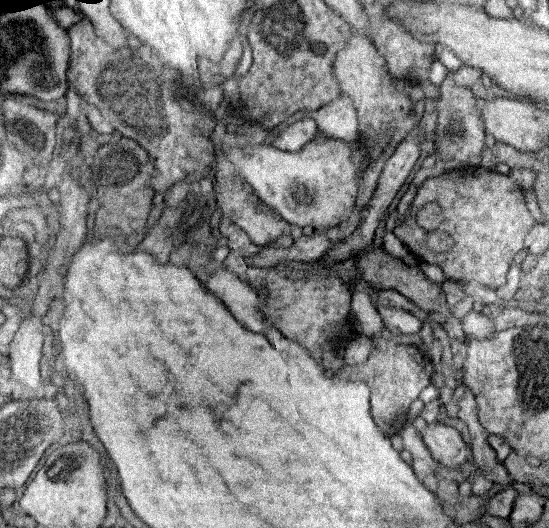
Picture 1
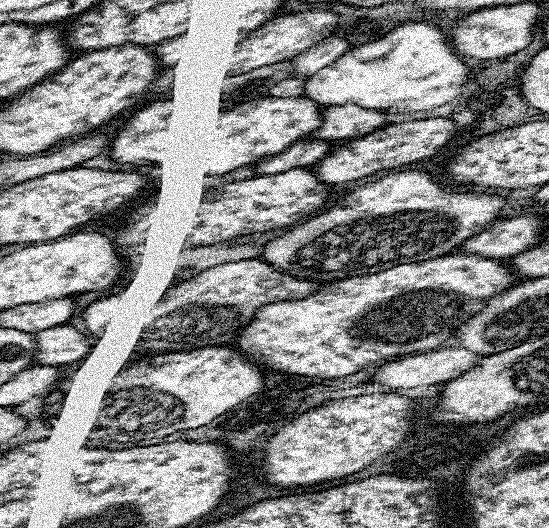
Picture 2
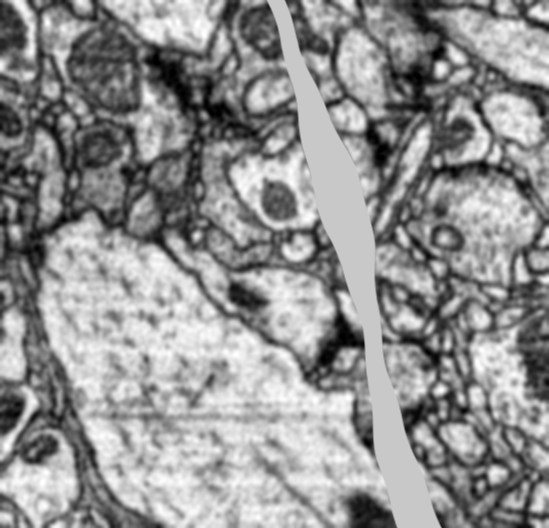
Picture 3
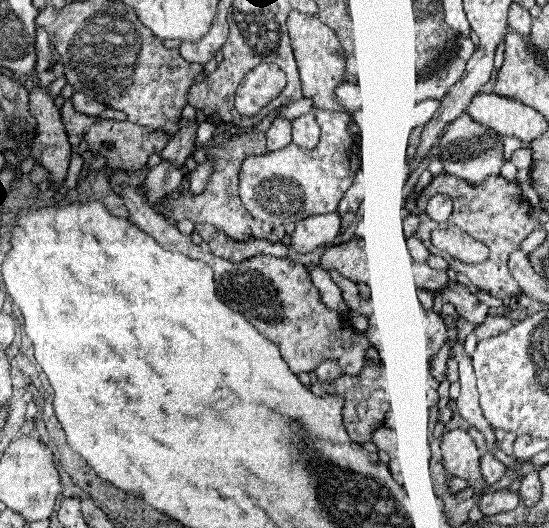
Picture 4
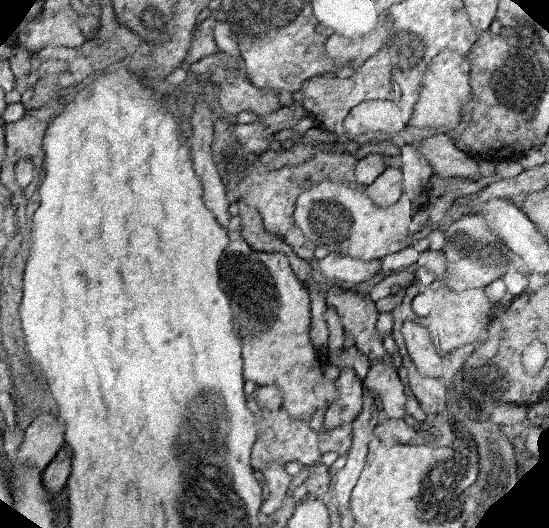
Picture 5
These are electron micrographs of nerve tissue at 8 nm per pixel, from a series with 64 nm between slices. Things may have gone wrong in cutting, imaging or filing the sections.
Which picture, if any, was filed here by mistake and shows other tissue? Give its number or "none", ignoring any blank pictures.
2

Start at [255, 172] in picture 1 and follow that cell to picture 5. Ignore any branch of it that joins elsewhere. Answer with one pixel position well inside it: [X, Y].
[337, 217]

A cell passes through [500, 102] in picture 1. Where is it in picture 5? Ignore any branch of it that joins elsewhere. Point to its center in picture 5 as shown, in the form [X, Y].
[508, 223]

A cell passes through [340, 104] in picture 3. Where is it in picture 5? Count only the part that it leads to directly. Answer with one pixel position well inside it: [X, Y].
[386, 189]

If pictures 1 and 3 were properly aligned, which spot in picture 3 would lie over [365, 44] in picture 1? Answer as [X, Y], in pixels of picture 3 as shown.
[367, 42]

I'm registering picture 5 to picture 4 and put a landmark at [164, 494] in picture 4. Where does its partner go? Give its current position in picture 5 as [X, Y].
[65, 402]

